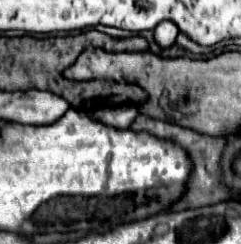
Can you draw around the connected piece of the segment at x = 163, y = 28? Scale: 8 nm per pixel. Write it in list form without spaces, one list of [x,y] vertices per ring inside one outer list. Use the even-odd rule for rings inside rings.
[[[162,21],[156,29],[154,29],[154,39],[156,43],[166,49],[166,47],[172,47],[174,41],[176,41],[176,35],[178,35],[178,27],[172,23],[172,21]]]

